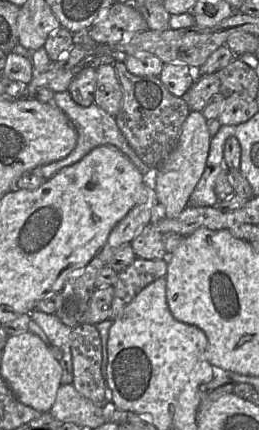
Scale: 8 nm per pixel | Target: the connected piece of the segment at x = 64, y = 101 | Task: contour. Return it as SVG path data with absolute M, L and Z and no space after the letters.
M55 92L53 98L53 104L57 106L71 121L77 131L77 144L74 150L65 158L55 161L49 164L41 165L34 168L32 171L41 175L44 179L48 180L57 174L62 168L73 165L80 161L85 155L87 155L92 149L101 145L113 145L120 149L128 158L133 162L137 169L144 175L146 179L149 179L152 174L152 169L146 165L135 153L132 147L128 144L125 137L120 132L115 117L109 115L103 109L95 105L94 103L88 107L82 107L75 103L69 92Z

